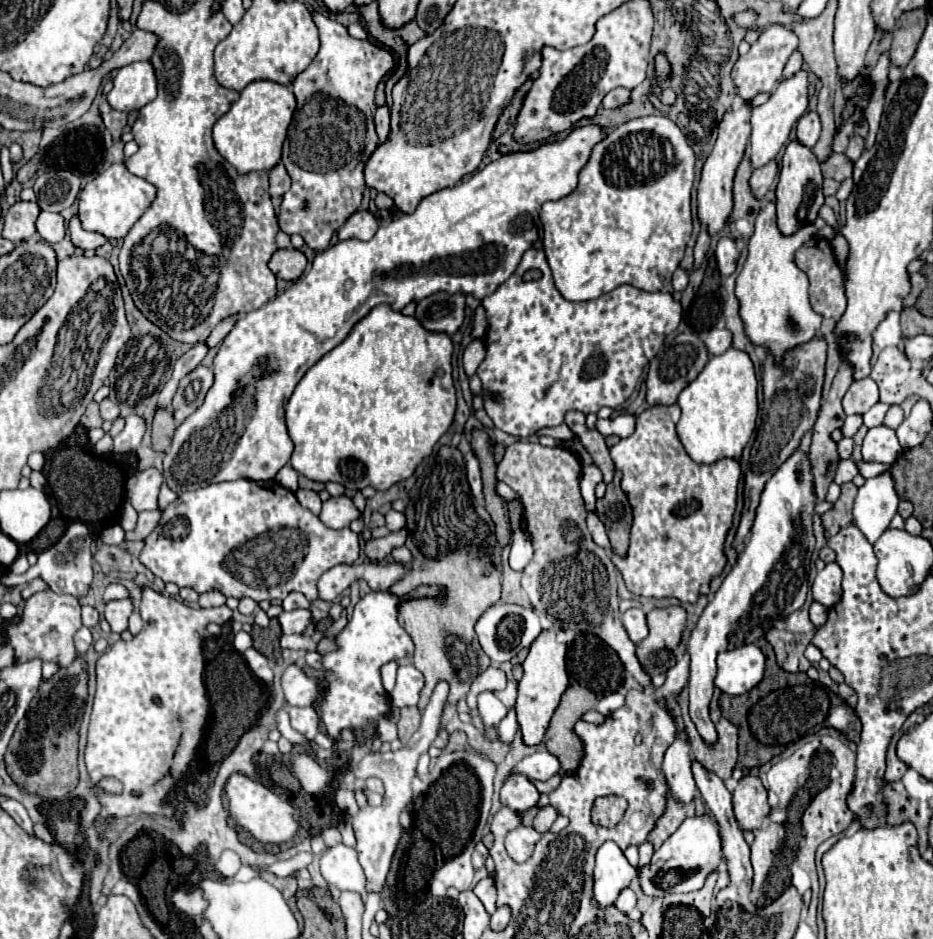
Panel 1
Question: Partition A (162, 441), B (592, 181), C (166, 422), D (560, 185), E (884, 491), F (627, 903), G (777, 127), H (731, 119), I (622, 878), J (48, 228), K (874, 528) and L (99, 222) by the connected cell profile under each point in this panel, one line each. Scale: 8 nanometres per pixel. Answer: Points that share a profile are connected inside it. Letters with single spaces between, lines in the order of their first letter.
A C
B
D
E K
F
G
H
I
J
L

